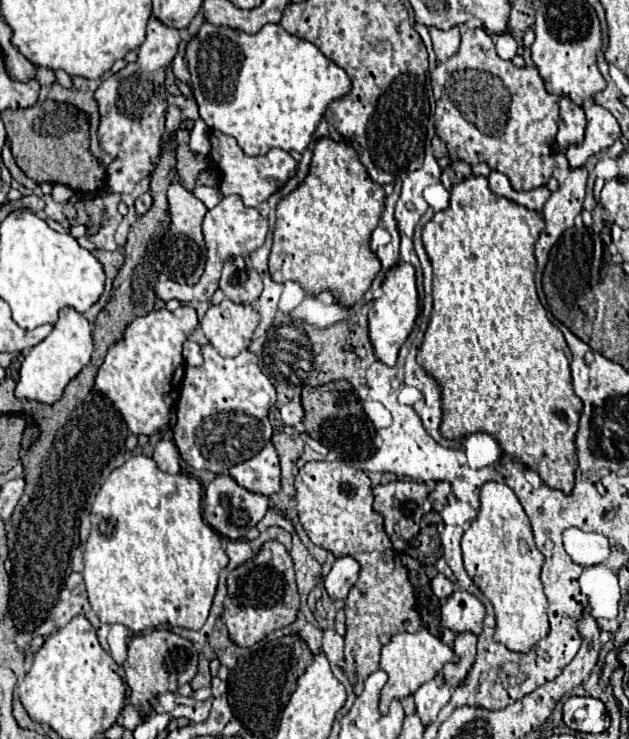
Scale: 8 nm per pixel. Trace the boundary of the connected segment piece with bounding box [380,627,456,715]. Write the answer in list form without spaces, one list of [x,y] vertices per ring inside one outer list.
[[[422,627],[418,633],[394,635],[392,641],[382,649],[382,655],[380,655],[380,669],[386,671],[386,675],[388,675],[388,681],[382,687],[380,713],[382,715],[388,713],[390,701],[394,701],[394,699],[402,701],[408,695],[414,695],[416,689],[420,685],[424,685],[426,681],[430,681],[432,677],[436,677],[446,663],[456,663],[454,651],[448,645],[444,645],[438,637],[434,637],[428,629]]]

